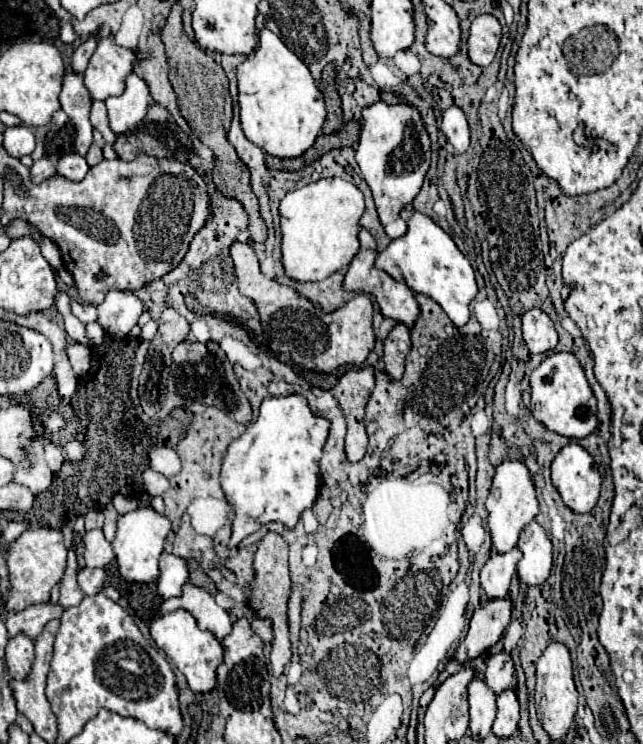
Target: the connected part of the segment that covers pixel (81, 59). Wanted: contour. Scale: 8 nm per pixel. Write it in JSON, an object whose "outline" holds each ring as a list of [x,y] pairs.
{"outline":[[[95,32],[93,36],[89,36],[87,40],[83,40],[83,42],[75,48],[75,54],[73,54],[73,60],[71,60],[71,68],[73,68],[73,70],[83,72],[83,70],[87,68],[89,58],[91,58],[91,54],[93,54],[99,38],[101,38],[101,32]]]}

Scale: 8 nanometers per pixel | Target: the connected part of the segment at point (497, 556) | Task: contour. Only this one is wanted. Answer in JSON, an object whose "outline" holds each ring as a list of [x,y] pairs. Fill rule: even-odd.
{"outline":[[[511,548],[509,552],[491,552],[487,564],[481,568],[481,586],[485,598],[505,598],[509,594],[509,582],[517,570],[517,562],[521,558],[519,548]]]}

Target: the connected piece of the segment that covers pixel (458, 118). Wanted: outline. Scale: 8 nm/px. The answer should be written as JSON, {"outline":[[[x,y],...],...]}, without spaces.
{"outline":[[[449,106],[441,118],[441,132],[447,136],[449,144],[463,154],[469,148],[469,124],[467,116],[459,106]]]}

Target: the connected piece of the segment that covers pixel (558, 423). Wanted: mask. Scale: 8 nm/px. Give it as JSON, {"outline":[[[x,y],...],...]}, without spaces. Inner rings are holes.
{"outline":[[[553,352],[531,374],[531,412],[549,430],[569,436],[585,438],[597,428],[597,398],[585,378],[585,372],[571,352]]]}

